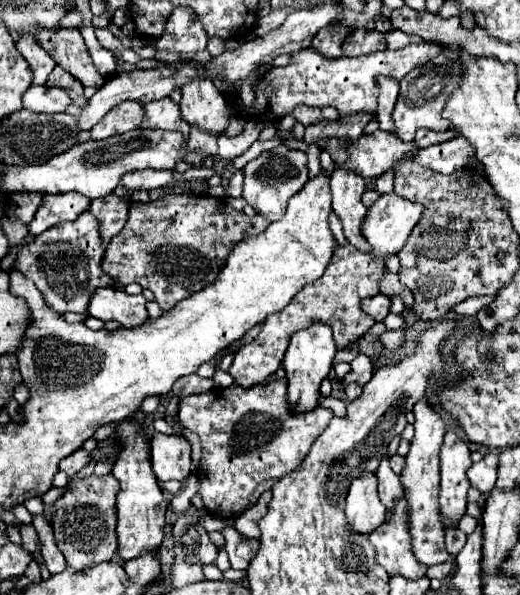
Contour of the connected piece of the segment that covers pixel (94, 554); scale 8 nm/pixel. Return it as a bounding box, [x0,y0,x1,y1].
[52,473,118,571]

